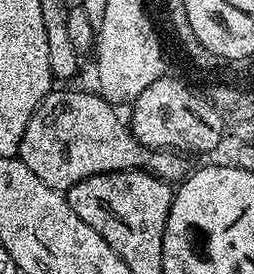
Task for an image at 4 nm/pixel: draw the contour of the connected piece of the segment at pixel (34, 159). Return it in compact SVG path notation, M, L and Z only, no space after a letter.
M52 90L48 92L47 97L37 106L37 110L33 114L33 118L29 118L29 126L25 126L25 134L21 138L19 143L18 159L25 162L25 166L29 166L29 170L33 170L33 174L37 174L37 178L41 178L41 182L45 182L45 186L49 186L53 190L66 193L68 188L72 188L77 182L82 180L88 180L91 176L100 176L102 172L130 172L132 170L142 170L144 172L152 172L155 176L160 176L162 180L168 182L179 182L188 175L189 167L187 168L188 157L178 152L172 152L170 150L152 150L144 148L141 142L137 142L131 134L128 121L123 120L118 116L116 105L111 104L107 100L103 99L101 95L91 92L58 92L58 90Z

